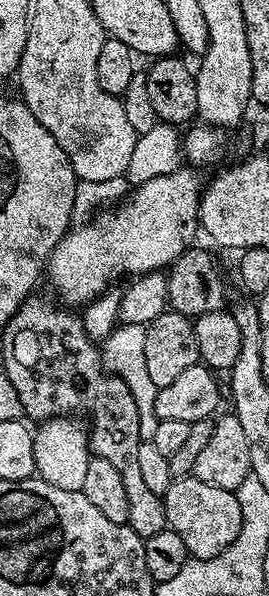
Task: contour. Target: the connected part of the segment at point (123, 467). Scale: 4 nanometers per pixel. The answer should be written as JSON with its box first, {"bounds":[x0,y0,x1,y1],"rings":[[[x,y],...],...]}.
{"bounds":[89,399,166,541],"rings":[[[134,399],[126,403],[126,407],[110,407],[110,415],[89,415],[89,449],[99,459],[110,461],[124,482],[128,496],[128,523],[144,541],[164,531],[166,526],[166,510],[160,495],[152,493],[141,475],[140,465],[137,464],[136,453],[142,442],[139,435],[139,415]]]}

